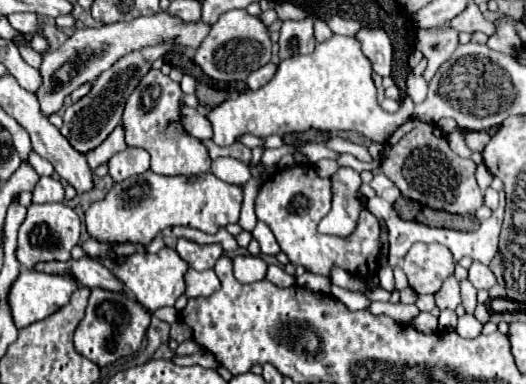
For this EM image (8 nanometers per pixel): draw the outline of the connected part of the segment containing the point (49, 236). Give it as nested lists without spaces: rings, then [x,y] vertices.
[[[32,203],[26,213],[26,221],[22,221],[18,229],[18,249],[16,257],[26,267],[32,269],[38,261],[66,261],[70,259],[70,251],[78,245],[80,237],[80,219],[76,211],[66,203],[48,203],[48,205],[36,205]]]

